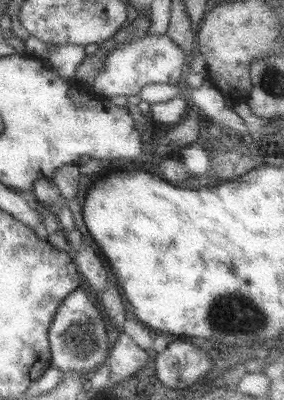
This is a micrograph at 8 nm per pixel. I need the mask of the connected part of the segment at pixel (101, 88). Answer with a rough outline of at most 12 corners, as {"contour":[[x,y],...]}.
{"contour":[[166,34],[110,51],[91,88],[110,99],[177,84],[183,50]]}

